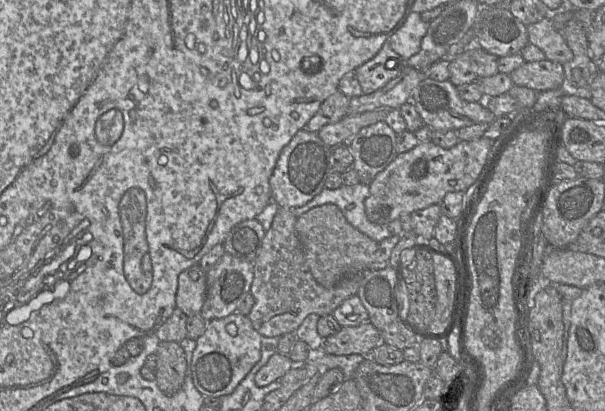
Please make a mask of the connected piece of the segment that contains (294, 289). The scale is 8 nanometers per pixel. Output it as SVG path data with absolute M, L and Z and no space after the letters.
M280 207L254 261L254 278L250 289L254 305L248 318L253 328L264 337L295 333L303 320L313 313L319 316L333 314L344 300L356 295L360 287L361 273L345 276L332 288L325 288L314 279L295 228L296 219L291 210Z

